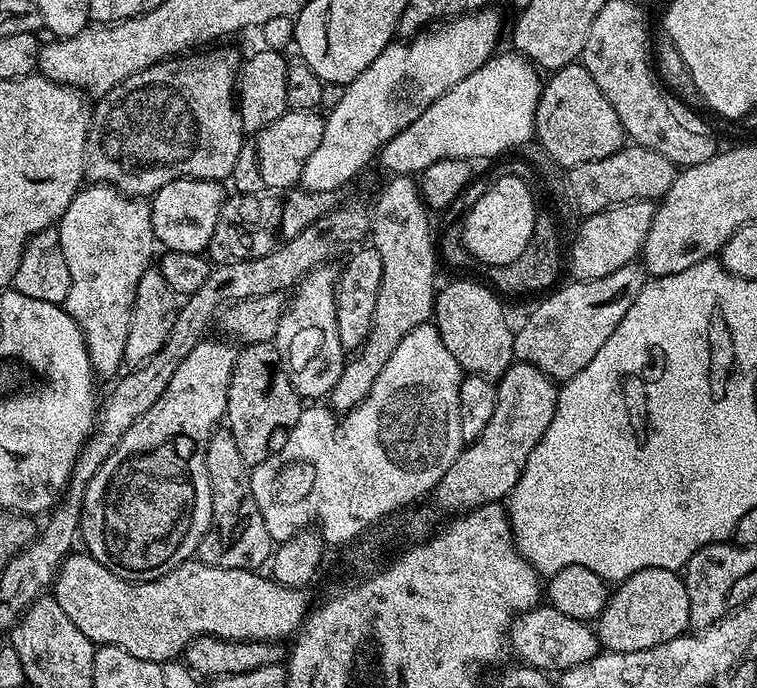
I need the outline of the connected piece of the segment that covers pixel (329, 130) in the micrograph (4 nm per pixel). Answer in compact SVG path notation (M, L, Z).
M490 7L481 8L479 12L467 12L464 16L451 17L437 23L435 26L429 27L418 36L400 42L404 44L399 44L399 42L388 44L386 50L382 50L382 54L378 54L378 58L374 58L374 62L370 62L370 66L366 66L366 70L362 70L362 74L358 74L358 78L354 78L348 83L341 91L344 93L341 94L340 101L333 106L332 113L327 113L324 121L324 137L322 142L318 142L318 150L314 150L314 154L310 154L306 166L302 166L299 187L305 192L336 192L340 190L343 184L350 183L371 160L373 163L374 157L383 148L384 144L390 142L390 138L394 138L402 130L406 130L406 126L410 126L414 122L414 118L418 118L422 114L422 110L426 110L426 106L430 106L438 98L442 98L442 94L446 94L446 90L458 86L458 82L462 82L462 78L474 74L474 70L478 70L497 51L496 43L500 40L500 16L496 11L495 7Z

